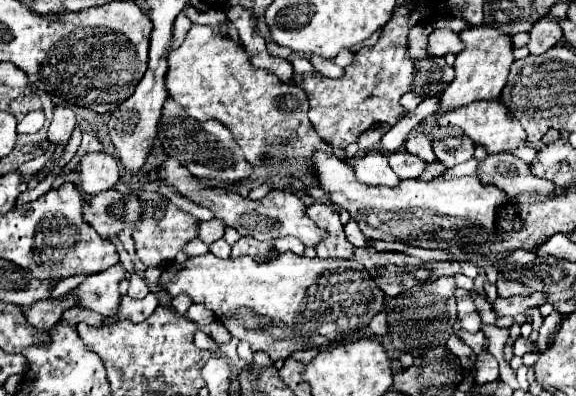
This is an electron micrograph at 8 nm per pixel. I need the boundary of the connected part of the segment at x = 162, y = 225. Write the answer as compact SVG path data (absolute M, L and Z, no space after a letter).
M148 201L146 203L146 209L144 209L144 215L140 219L140 223L136 225L134 229L134 241L136 241L136 253L140 257L140 261L146 265L146 267L156 267L160 265L162 261L174 261L176 253L184 247L184 243L188 243L190 239L198 237L198 219L180 211L176 205L168 203L166 207L166 215L160 219L160 221L154 221L152 219L152 213L154 213L154 205Z

